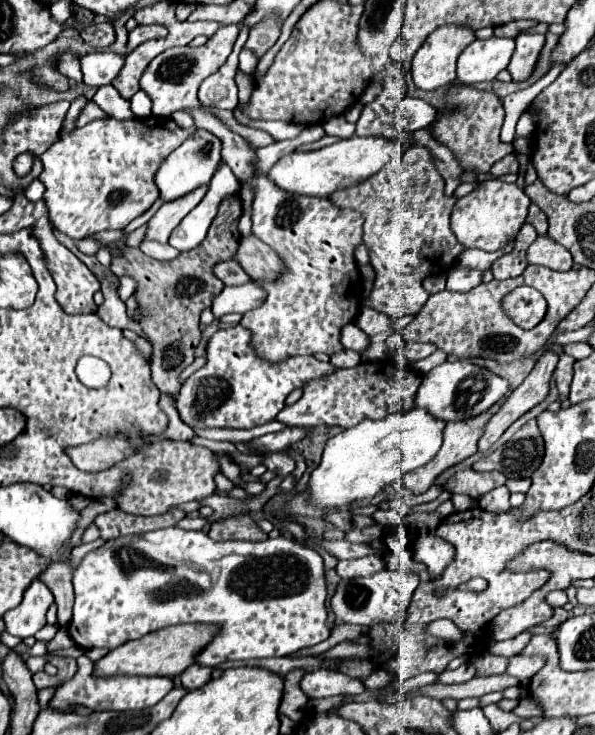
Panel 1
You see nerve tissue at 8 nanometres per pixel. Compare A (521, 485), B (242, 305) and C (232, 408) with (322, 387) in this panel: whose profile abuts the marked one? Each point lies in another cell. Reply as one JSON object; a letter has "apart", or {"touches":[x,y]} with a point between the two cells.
{"A":"apart","B":"apart","C":{"touches":[318,377]}}

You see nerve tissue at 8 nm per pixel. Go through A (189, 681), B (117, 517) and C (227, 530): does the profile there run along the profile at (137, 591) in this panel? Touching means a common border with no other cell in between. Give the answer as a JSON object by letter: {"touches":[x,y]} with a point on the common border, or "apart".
{"A":{"touches":[203,665]},"B":{"touches":[143,533]},"C":{"touches":[235,540]}}

